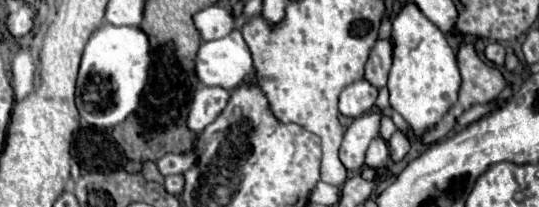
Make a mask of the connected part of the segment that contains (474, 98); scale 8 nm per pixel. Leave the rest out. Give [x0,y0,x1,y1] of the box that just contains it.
[425,36,505,142]

